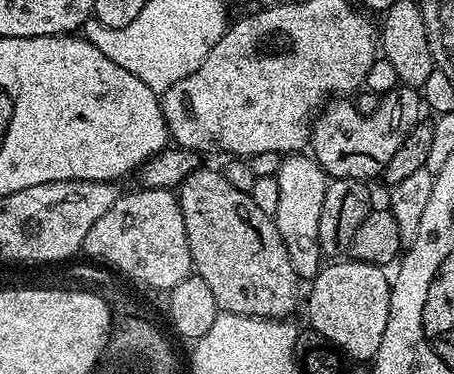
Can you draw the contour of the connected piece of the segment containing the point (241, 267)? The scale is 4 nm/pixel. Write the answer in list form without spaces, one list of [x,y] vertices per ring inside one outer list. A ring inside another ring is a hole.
[[[200,166],[177,188],[179,207],[186,224],[186,239],[194,271],[213,292],[220,311],[237,316],[283,320],[295,306],[301,280],[293,270],[292,261],[272,215],[261,211],[248,191],[234,188],[220,169]]]

